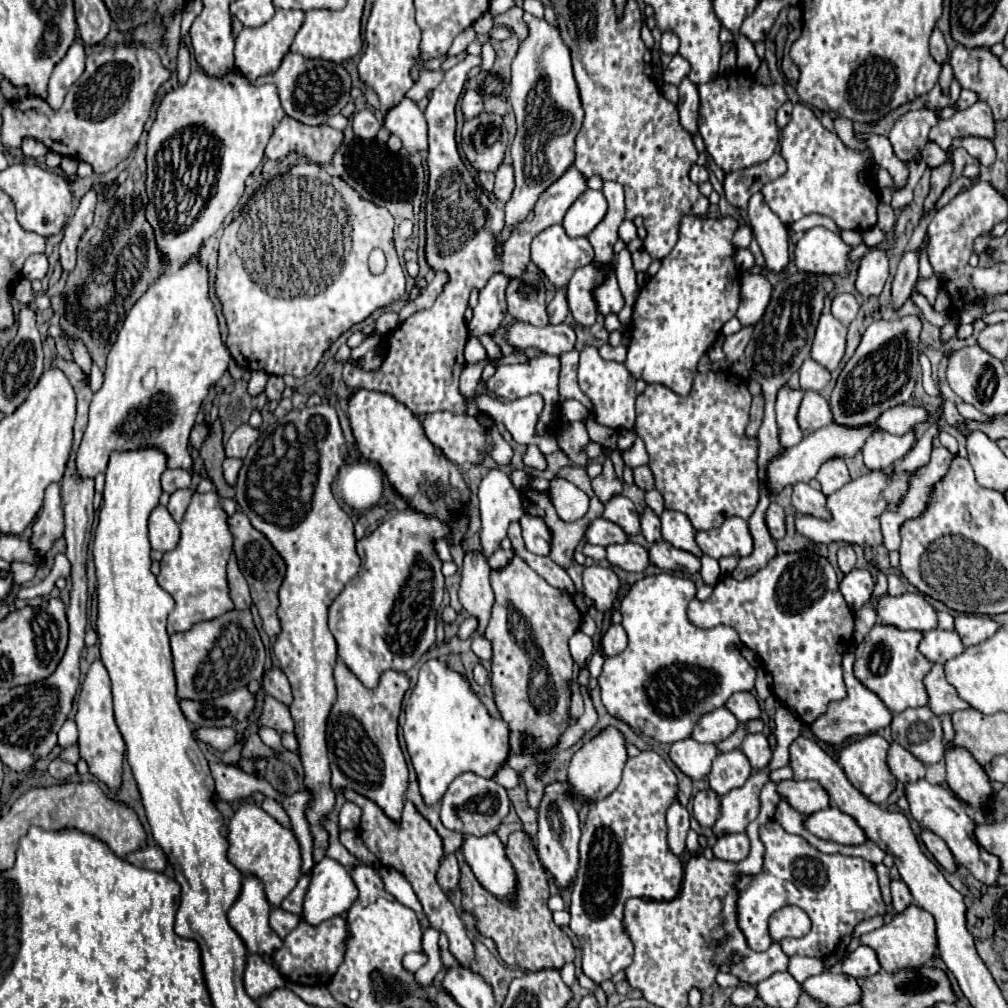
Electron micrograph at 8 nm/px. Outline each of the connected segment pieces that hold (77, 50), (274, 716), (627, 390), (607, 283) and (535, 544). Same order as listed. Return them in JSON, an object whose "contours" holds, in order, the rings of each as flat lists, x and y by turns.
{"contours":[[[73,42,63,60,55,66,49,84,47,84,47,102,57,110,63,104,63,98,69,86,81,76,85,70,85,52,81,42]],[[273,696,263,698,263,714,261,714,259,724,271,726,279,734,293,732,293,718,289,714,289,708,285,704,281,704,279,700,275,700]],[[587,346,579,354,579,388,593,404,593,416,599,424,613,430,633,430,635,424,635,378,625,364,603,360,597,348]],[[609,262,605,266,609,270,607,278,603,280,603,284,599,284,593,290,593,300,597,300,597,312,607,316,607,314,617,314,623,306,625,300,621,296,621,290,617,286,617,278,615,278,615,270,613,270,613,262]],[[521,516,519,524,521,524,521,534,523,534,527,550,539,556,549,556,551,534,545,522,535,516]]]}

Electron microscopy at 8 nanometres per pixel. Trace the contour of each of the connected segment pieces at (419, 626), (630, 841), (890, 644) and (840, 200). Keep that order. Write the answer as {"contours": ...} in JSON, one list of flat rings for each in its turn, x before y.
{"contours":[[[407,506,397,512,371,534,357,542,357,552,361,556,359,574,347,582,345,590,335,598,329,608,329,630,335,636,341,662,361,680,365,688,377,688,379,678,387,670,407,672,419,658,435,644,437,610,441,608,445,578,441,574,441,558,435,552,435,542,449,538,451,522,441,522,421,510]],[[649,750,641,752,635,758,627,758,623,768,621,784,613,794,599,802,583,804,579,810,581,820,581,864,571,892,571,930,581,942,583,974,595,980,597,984,613,978,613,974,625,970,633,960,633,942,623,928,623,908,629,898,647,898,647,900,673,900,679,894,683,866,677,856,671,854,667,846,667,826,665,812,669,804,677,800,677,778,665,760]],[[877,622,865,636,865,640,857,646,853,668,855,678,865,688,875,692,893,714,903,712,905,708,927,706,923,676,929,672,933,664,917,650,921,638,923,634,917,630,899,630,895,626,885,626]],[[799,102,789,124,781,130,781,154,787,162,787,172,765,184,761,192,783,224,789,226,807,214,829,216,841,230,865,232,877,224,879,190,875,184,859,182,859,174,871,162,871,150,847,148,837,132,823,128,815,112]]]}

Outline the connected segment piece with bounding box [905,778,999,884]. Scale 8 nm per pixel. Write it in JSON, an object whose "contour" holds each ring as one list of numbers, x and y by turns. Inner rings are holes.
{"contour":[[925,778,917,780,917,782,907,782,905,784,905,796,909,802,909,812,911,816,927,830,931,830,933,834,937,834,939,838,945,840,945,844,949,846,949,850,955,856,955,862,965,866,977,880,985,882,985,884,995,884,997,876,999,876,999,860,997,856,985,852,977,840,973,840,973,828,975,822,967,816,965,806,961,804,959,798,955,798,953,792,949,792,947,788,939,786,939,784,931,784]]}

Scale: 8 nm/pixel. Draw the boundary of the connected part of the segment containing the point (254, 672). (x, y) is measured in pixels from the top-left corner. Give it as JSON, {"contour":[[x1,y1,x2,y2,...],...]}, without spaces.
{"contour":[[231,610,215,620,201,622,189,632,171,636,177,696,189,700,209,700,231,690,245,688,251,680,261,680,265,648,249,610]]}

